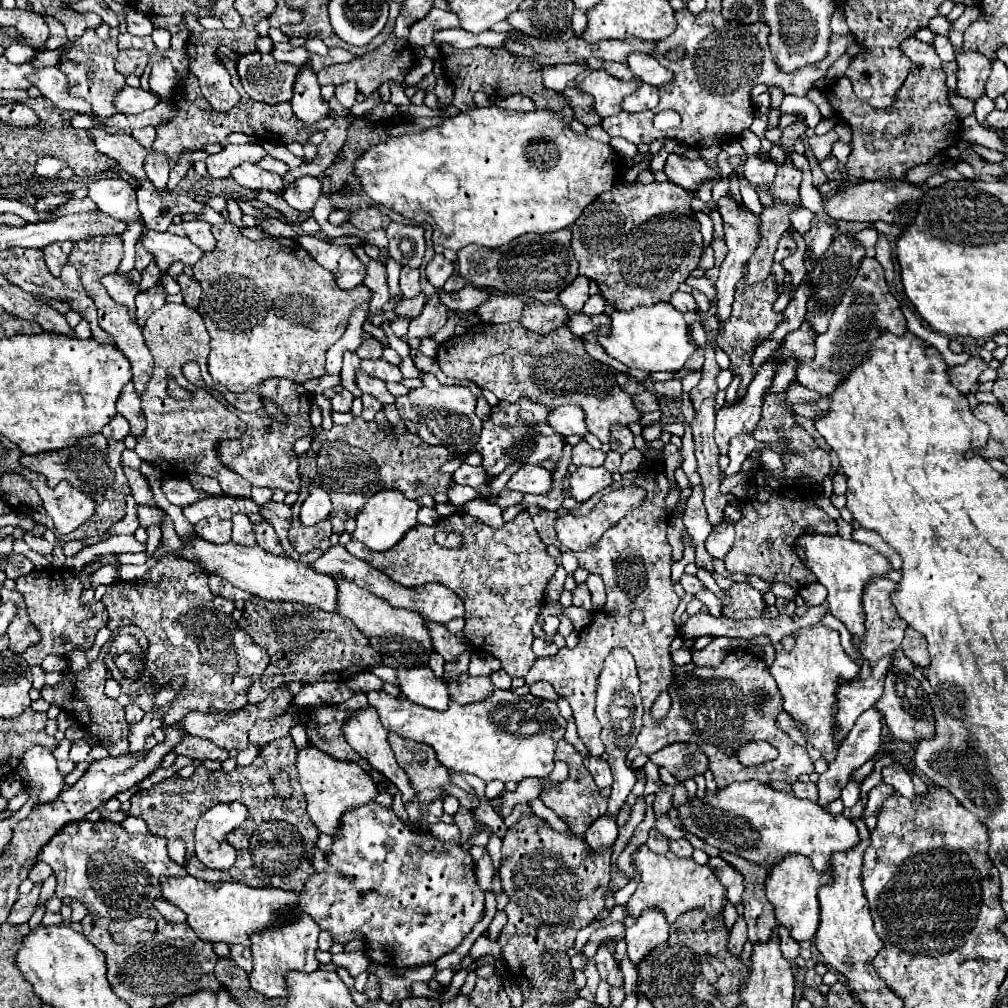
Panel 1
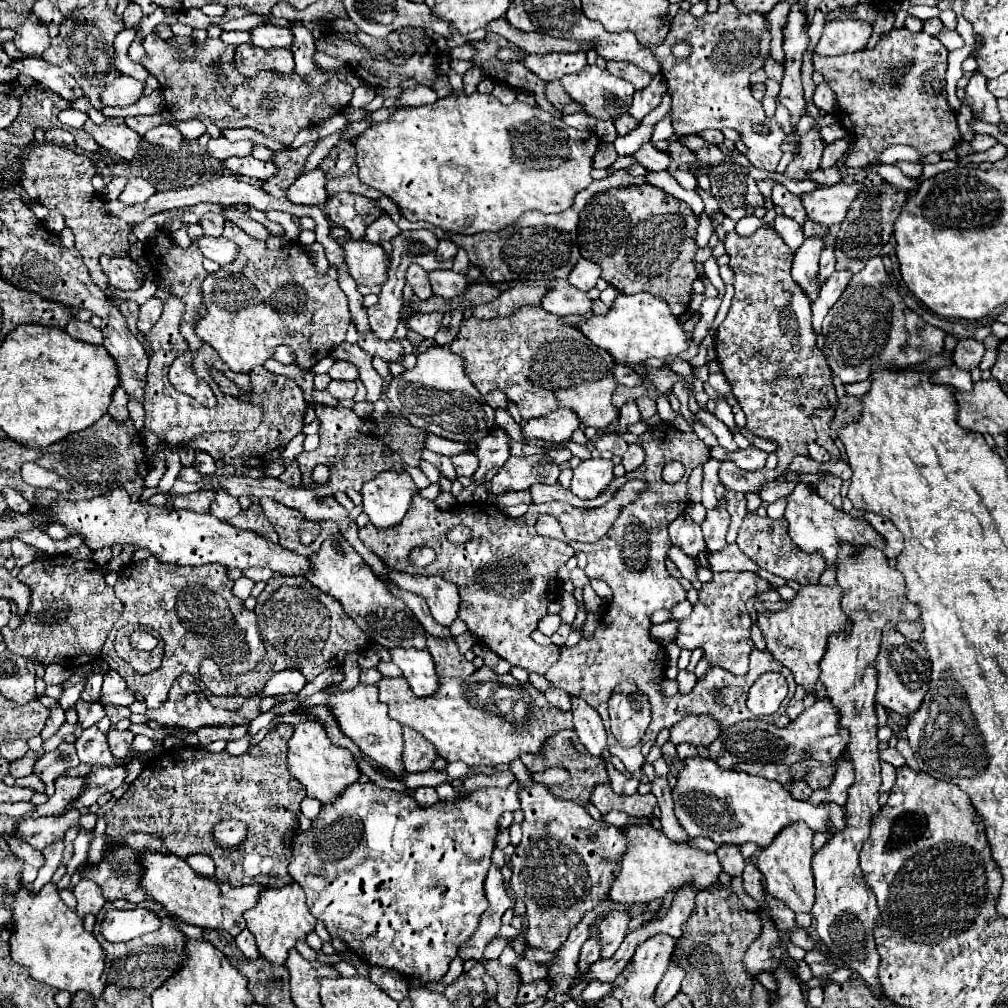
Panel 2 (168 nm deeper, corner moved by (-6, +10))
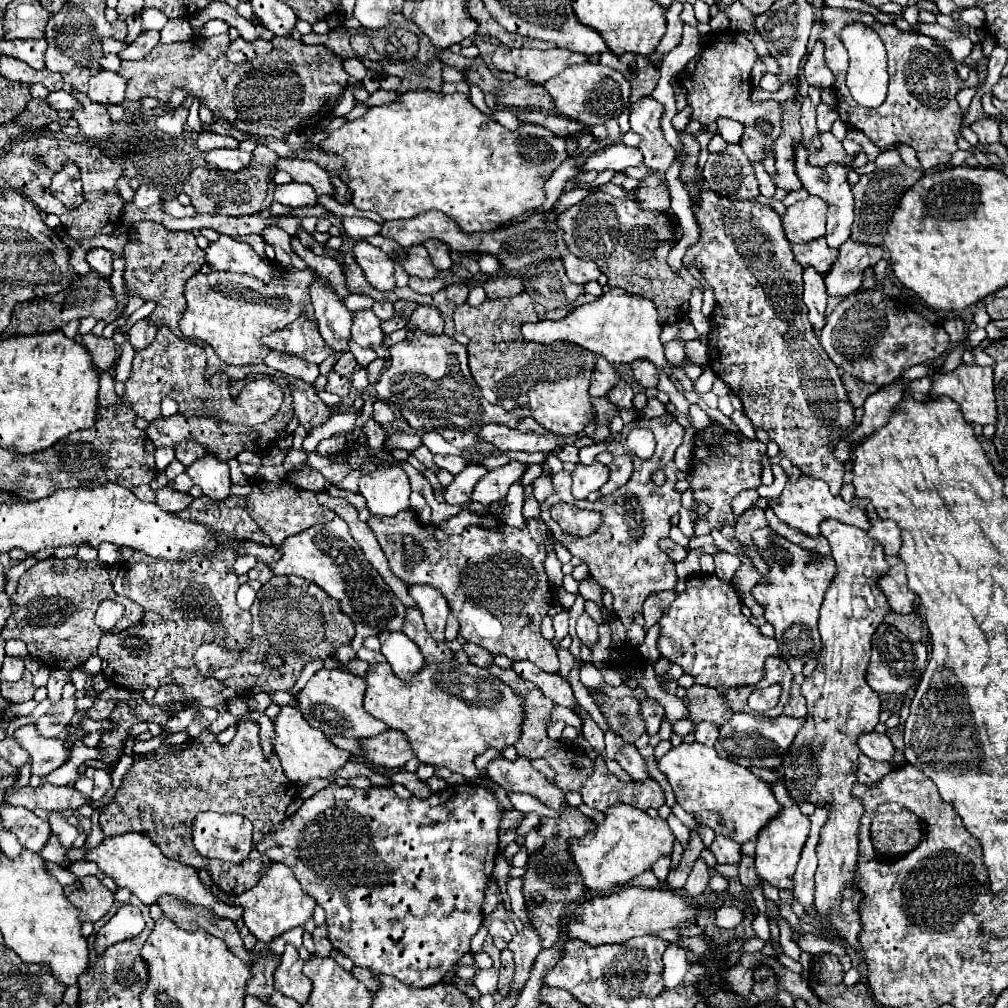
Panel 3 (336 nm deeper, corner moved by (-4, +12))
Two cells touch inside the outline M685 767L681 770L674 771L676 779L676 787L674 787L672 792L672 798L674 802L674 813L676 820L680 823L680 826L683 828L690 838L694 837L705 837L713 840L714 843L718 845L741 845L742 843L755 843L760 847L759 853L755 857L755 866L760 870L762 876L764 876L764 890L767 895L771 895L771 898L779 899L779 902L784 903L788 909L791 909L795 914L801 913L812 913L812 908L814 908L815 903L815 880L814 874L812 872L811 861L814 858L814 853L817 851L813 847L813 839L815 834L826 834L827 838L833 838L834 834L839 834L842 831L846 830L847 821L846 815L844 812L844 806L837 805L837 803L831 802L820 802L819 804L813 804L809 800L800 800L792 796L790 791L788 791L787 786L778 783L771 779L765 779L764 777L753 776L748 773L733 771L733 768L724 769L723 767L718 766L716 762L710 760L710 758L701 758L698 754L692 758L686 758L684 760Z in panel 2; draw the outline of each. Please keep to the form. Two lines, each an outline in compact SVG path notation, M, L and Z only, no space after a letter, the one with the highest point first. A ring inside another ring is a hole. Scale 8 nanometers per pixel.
M698 754L692 758L686 758L684 764L683 769L674 771L678 781L671 792L676 820L690 838L705 837L718 845L740 846L750 841L758 845L761 850L768 847L774 838L777 838L778 833L785 830L785 827L793 826L794 822L803 822L814 834L826 834L827 838L833 838L834 834L846 830L844 806L837 805L837 803L813 804L809 800L800 800L792 796L787 786L778 781L733 771L733 768L724 769L710 758L704 759Z
M803 822L785 827L777 838L755 857L755 866L764 876L764 890L771 898L779 899L795 914L812 913L815 903L815 880L811 861L817 851L813 847L814 833Z

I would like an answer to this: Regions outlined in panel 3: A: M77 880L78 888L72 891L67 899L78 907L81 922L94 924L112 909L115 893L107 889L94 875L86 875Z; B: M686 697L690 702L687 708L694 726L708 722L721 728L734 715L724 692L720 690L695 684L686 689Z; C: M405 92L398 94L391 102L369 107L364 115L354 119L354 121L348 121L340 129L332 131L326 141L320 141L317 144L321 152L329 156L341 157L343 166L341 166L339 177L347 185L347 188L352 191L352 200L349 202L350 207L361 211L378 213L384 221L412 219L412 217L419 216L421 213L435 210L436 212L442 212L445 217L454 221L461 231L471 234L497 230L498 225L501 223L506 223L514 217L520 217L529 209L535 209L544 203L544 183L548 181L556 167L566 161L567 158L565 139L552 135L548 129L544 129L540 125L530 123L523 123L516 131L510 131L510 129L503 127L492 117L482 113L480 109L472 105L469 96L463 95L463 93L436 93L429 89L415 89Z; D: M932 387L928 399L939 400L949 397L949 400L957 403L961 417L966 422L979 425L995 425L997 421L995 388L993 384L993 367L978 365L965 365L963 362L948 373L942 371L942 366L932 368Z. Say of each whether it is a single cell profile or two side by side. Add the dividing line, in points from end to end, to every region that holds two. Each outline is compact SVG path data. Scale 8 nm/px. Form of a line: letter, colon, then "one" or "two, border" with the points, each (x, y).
A: one
B: one
C: one
D: one

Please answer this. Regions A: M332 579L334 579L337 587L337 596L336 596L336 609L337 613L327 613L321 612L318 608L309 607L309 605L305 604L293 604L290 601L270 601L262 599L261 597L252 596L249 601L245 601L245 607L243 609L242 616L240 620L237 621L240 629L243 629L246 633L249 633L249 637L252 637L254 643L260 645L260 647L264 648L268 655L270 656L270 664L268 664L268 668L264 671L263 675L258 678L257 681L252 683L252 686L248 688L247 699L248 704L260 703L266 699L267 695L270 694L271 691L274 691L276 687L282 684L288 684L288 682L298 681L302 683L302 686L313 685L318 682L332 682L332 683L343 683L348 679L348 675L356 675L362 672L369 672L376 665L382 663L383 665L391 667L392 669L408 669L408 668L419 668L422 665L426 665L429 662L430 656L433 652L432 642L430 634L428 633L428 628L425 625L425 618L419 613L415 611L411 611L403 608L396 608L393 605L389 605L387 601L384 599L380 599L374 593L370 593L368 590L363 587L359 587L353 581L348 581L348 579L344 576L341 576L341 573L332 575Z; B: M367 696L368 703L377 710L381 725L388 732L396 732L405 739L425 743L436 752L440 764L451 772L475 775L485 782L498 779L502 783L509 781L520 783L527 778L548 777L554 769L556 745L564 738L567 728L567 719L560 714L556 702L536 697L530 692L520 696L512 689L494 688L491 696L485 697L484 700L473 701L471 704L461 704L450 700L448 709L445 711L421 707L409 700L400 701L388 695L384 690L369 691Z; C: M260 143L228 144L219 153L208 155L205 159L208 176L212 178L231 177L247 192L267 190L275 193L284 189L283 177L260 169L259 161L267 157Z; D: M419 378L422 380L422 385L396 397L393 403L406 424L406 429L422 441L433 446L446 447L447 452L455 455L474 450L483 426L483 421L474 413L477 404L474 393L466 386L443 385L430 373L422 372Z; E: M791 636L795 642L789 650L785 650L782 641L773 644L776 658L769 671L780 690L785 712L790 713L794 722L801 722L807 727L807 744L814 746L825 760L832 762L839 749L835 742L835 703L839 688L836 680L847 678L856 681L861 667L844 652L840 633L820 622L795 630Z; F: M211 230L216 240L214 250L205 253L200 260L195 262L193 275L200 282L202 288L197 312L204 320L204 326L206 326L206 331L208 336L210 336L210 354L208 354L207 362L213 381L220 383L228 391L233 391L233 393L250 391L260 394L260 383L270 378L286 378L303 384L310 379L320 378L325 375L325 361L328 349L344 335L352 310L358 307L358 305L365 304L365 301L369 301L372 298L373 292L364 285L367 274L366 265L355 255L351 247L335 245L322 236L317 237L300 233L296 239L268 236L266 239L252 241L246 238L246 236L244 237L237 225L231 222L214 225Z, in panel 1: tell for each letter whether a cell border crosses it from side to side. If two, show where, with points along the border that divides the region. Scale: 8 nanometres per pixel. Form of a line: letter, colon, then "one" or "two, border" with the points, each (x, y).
A: two, border (338, 611), (342, 616), (349, 619), (368, 639), (369, 644), (378, 654), (381, 662)
B: one
C: two, border (258, 164), (245, 161), (238, 164), (229, 175)
D: one
E: one
F: two, border (296, 238), (297, 242), (332, 274), (341, 288), (347, 290), (363, 284)

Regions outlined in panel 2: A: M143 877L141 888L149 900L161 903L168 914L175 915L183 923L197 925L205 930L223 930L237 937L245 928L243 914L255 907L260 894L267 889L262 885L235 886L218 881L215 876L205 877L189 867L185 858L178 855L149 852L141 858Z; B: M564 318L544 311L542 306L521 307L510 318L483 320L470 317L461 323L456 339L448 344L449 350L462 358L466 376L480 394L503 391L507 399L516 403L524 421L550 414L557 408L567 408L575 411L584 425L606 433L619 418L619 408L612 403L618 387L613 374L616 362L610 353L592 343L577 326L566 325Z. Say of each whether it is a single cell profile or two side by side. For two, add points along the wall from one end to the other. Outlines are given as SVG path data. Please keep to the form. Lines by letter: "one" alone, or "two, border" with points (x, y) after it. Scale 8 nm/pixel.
A: one
B: one

